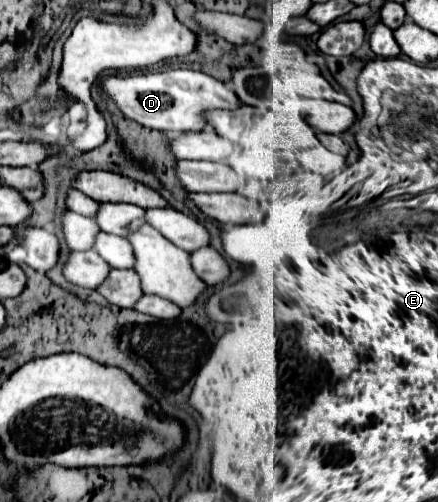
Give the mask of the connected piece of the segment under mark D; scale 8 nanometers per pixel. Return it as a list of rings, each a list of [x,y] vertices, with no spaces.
[[[167,69],[159,73],[119,77],[113,75],[103,83],[105,93],[117,103],[125,117],[159,131],[185,133],[185,131],[207,131],[211,129],[205,119],[207,111],[213,109],[239,109],[241,101],[233,89],[223,81],[193,69]]]

